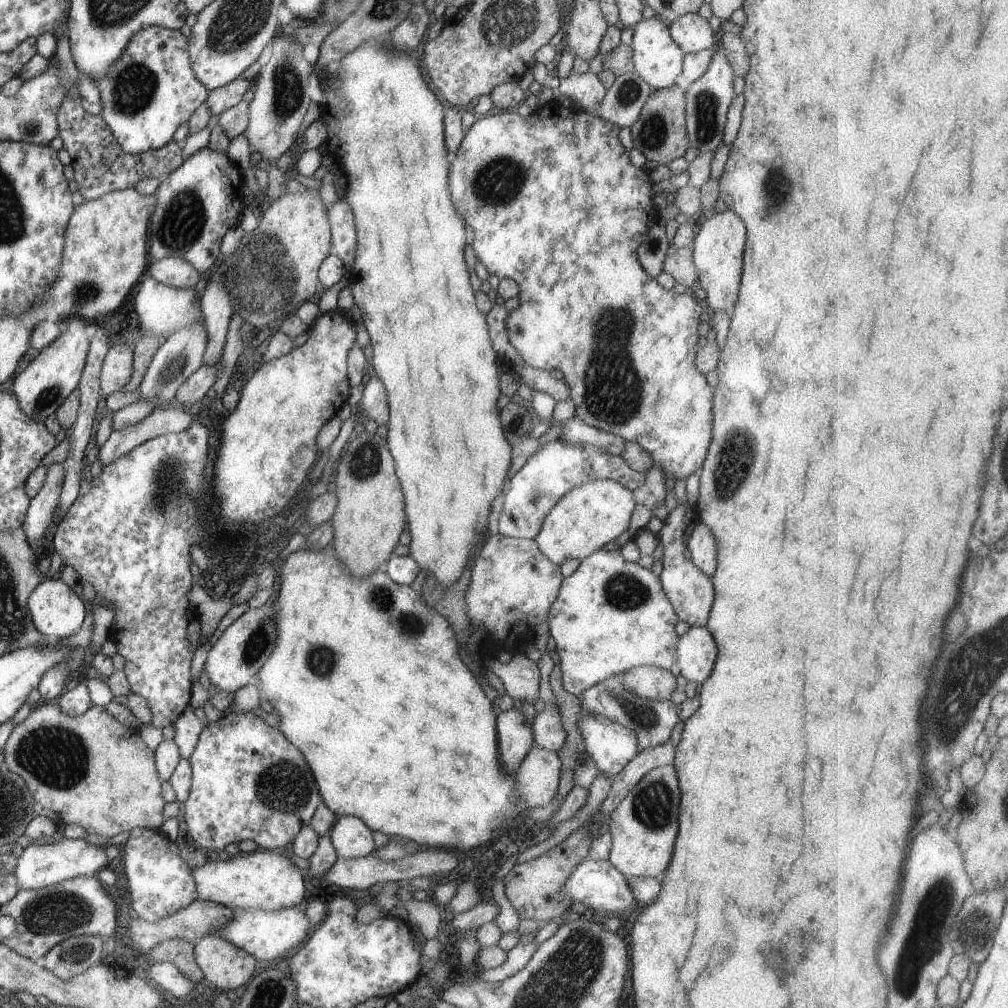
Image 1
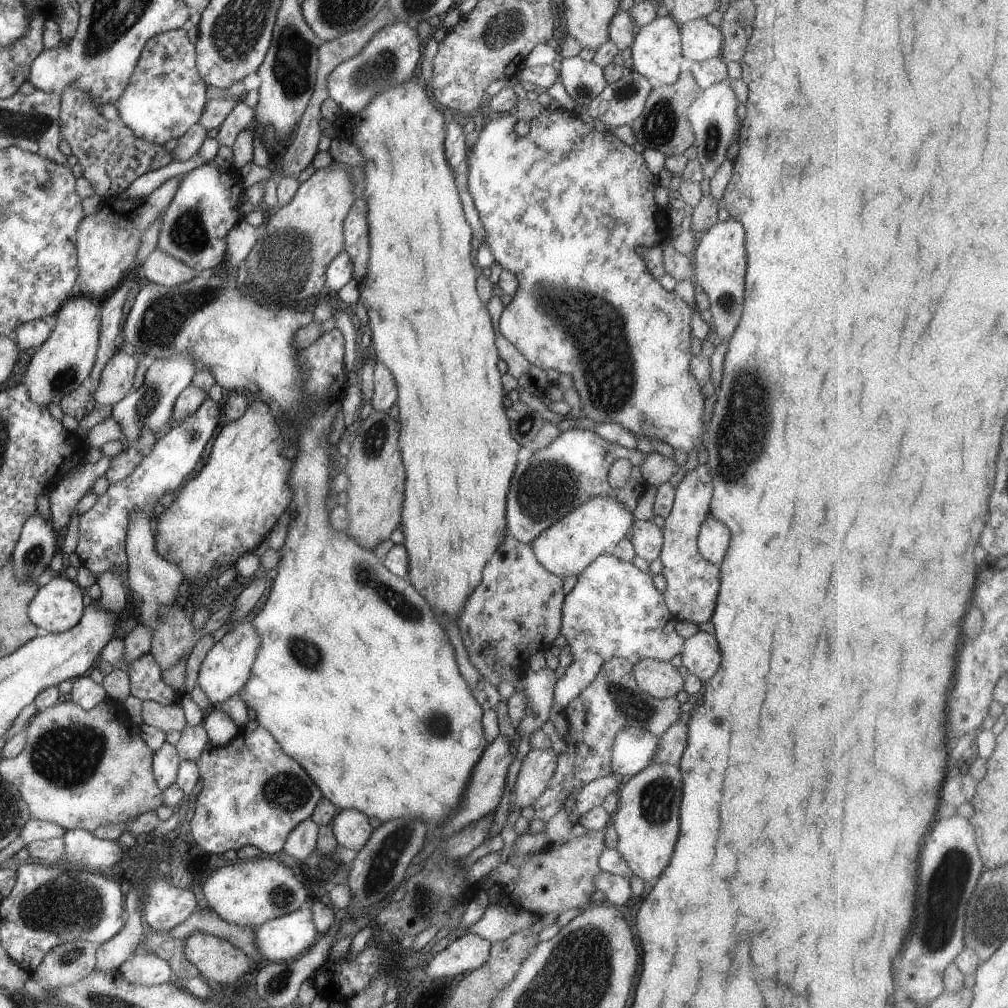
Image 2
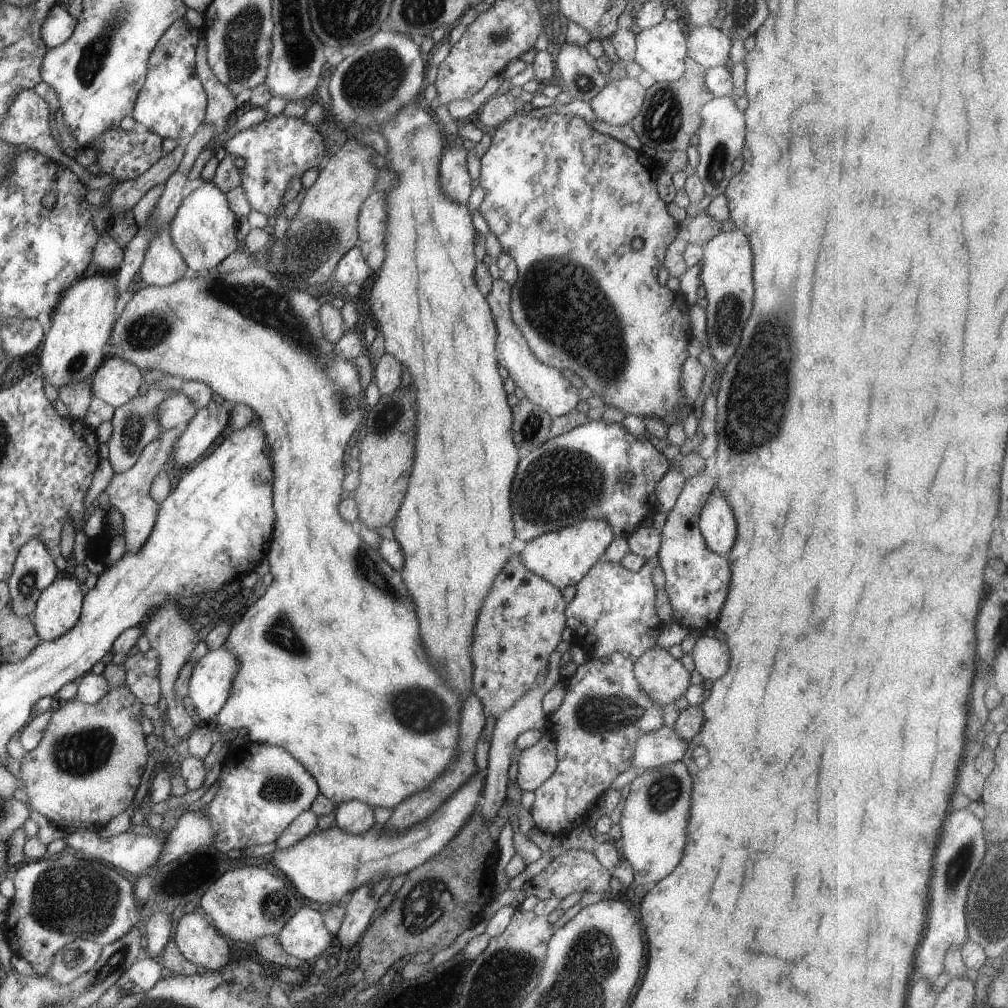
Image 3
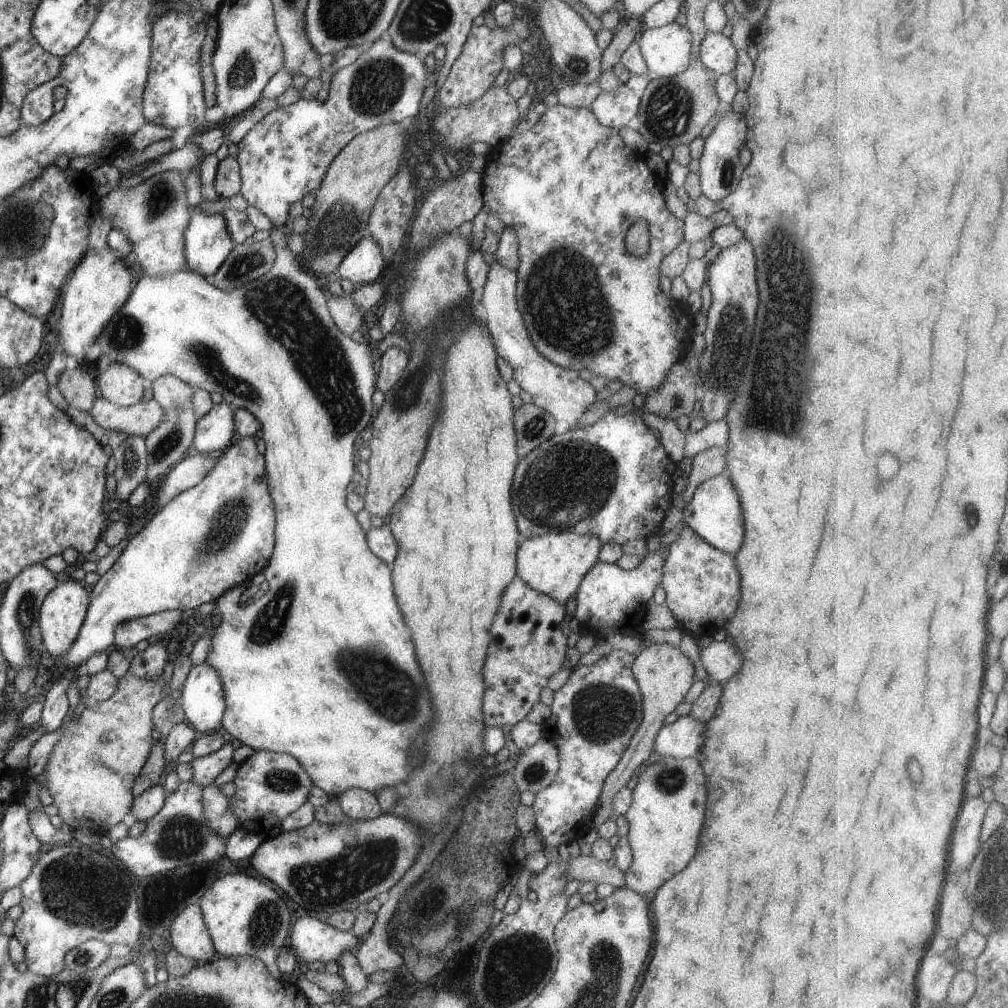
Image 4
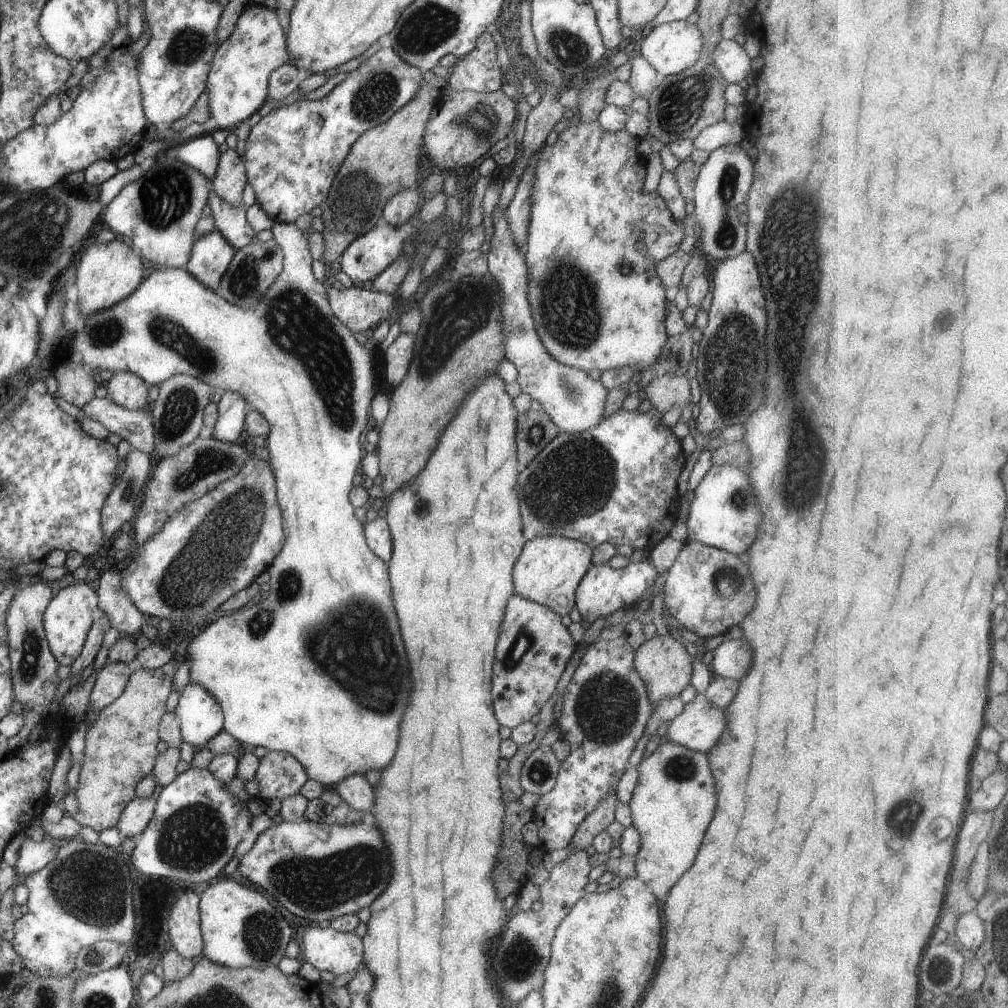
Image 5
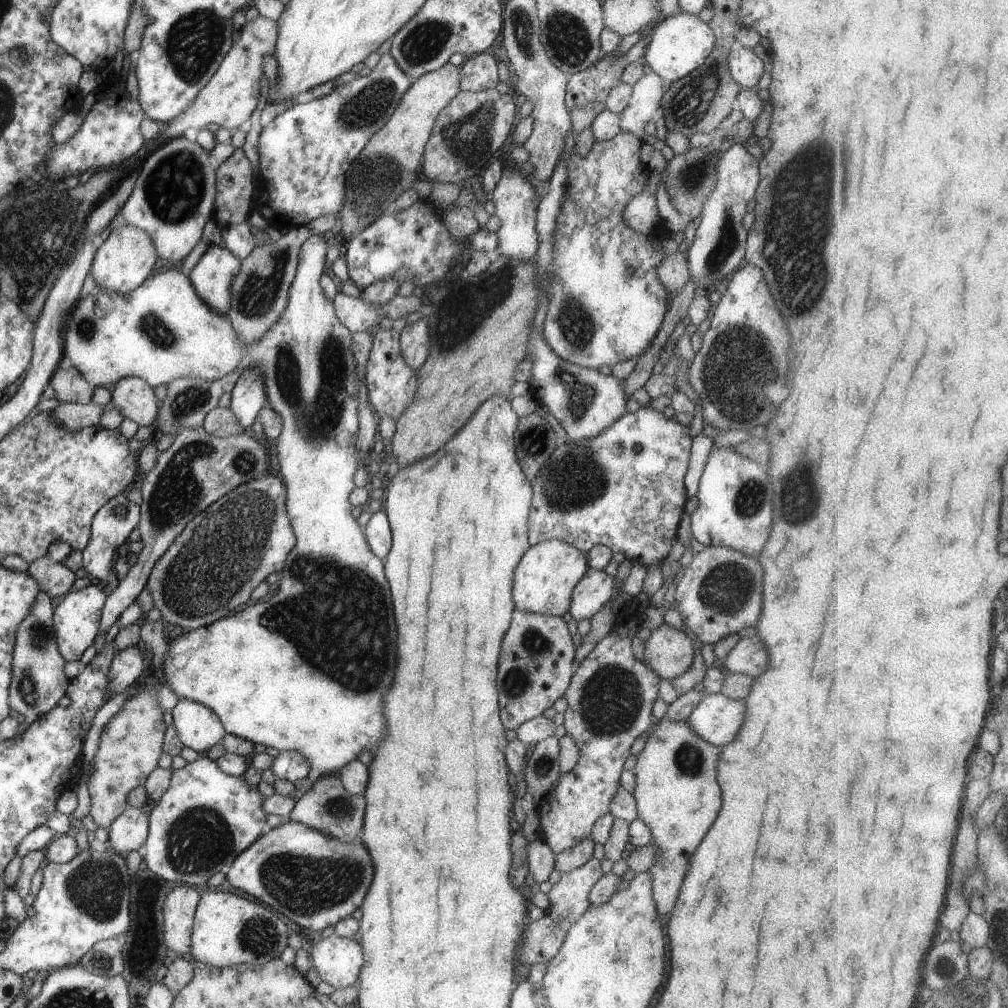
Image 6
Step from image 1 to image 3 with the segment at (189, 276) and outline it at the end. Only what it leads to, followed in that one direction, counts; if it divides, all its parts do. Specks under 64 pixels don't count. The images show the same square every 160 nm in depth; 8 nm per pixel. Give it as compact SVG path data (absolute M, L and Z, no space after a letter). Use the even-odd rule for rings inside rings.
M166 226L150 242L140 268L140 278L147 285L169 286L180 278L184 278L187 268Z

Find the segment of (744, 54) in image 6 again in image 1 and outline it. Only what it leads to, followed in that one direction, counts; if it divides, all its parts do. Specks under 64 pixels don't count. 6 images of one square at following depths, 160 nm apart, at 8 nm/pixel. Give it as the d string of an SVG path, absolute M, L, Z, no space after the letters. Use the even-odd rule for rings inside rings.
M684 14L668 25L672 40L686 54L696 54L700 50L714 49L718 41L717 33L712 30L709 22L698 14Z

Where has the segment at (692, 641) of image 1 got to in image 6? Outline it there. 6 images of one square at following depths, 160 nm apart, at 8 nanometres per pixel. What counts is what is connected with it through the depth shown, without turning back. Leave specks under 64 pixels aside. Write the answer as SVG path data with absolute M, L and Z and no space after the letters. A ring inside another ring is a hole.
M758 636L742 638L721 662L730 673L758 676L766 672L768 652Z

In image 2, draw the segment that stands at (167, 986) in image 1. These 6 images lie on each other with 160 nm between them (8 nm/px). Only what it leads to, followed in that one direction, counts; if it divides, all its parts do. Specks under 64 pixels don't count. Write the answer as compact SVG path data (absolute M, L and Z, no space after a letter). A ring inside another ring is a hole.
M150 953L126 960L117 973L130 984L150 987L168 983L174 976L168 962Z

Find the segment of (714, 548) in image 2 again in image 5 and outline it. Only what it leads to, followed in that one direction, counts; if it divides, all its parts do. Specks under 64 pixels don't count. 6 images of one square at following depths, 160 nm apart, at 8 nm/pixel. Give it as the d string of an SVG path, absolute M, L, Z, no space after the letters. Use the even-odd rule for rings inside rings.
M712 465L694 490L695 497L690 500L690 513L687 520L687 541L711 546L738 555L744 554L758 534L762 524L762 512L755 488L751 485L748 468L738 468L734 465Z

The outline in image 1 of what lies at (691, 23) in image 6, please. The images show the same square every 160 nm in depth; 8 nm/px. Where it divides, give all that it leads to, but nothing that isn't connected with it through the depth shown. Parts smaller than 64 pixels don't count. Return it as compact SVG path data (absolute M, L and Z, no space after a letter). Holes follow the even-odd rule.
M655 17L643 19L634 26L631 48L635 72L654 91L664 90L676 84L676 78L683 74L684 52L672 40L667 25Z

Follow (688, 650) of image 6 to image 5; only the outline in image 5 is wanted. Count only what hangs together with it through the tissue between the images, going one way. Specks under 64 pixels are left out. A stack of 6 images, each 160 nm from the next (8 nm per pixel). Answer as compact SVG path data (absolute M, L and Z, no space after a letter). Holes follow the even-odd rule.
M670 632L643 642L635 652L633 661L640 678L647 686L650 700L653 702L653 712L660 700L680 696L680 692L691 684L693 659L688 655L684 644L672 637Z

